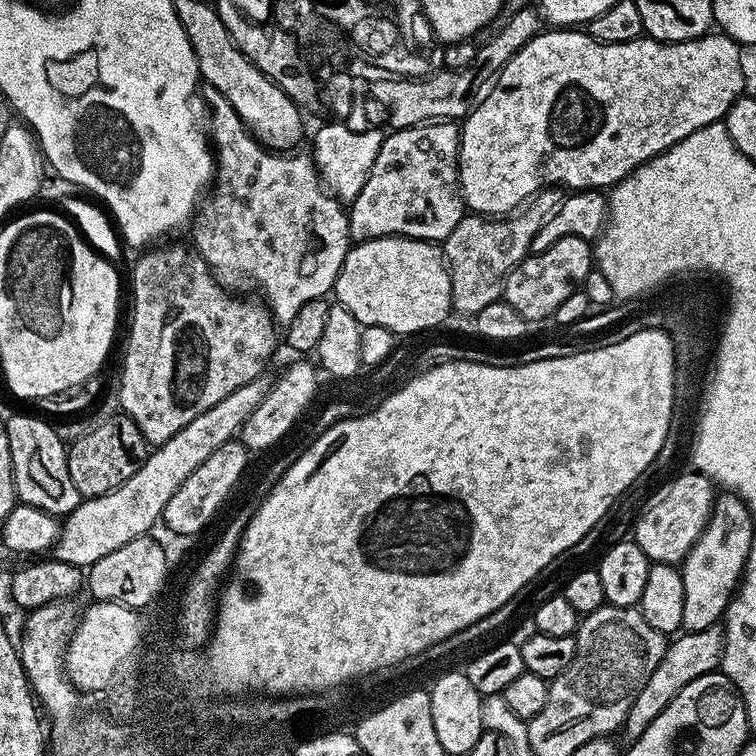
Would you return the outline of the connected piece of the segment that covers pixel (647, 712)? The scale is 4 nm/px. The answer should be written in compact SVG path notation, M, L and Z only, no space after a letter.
M719 623L708 629L677 635L664 651L662 662L658 662L656 669L648 676L648 681L631 697L632 705L624 720L624 732L628 738L641 736L654 722L654 718L658 718L660 711L680 693L682 686L694 682L694 678L702 678L707 672L717 671L721 667L723 656L724 629Z

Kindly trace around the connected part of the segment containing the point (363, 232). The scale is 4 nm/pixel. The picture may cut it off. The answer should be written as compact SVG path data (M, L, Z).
M429 122L420 125L419 128L397 128L389 131L385 135L382 146L378 150L378 158L374 158L374 166L370 170L370 178L366 186L356 195L355 200L351 201L350 211L348 212L348 234L353 241L377 240L383 236L408 236L412 240L426 240L429 242L443 242L448 239L449 234L458 226L458 222L466 214L464 197L460 195L458 183L458 165L460 163L460 134L461 129L452 122Z

